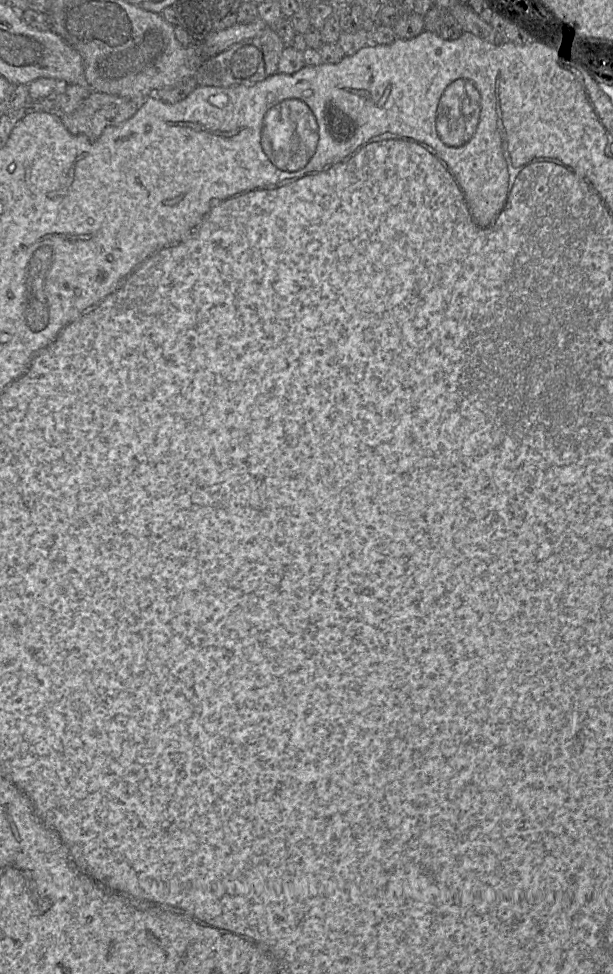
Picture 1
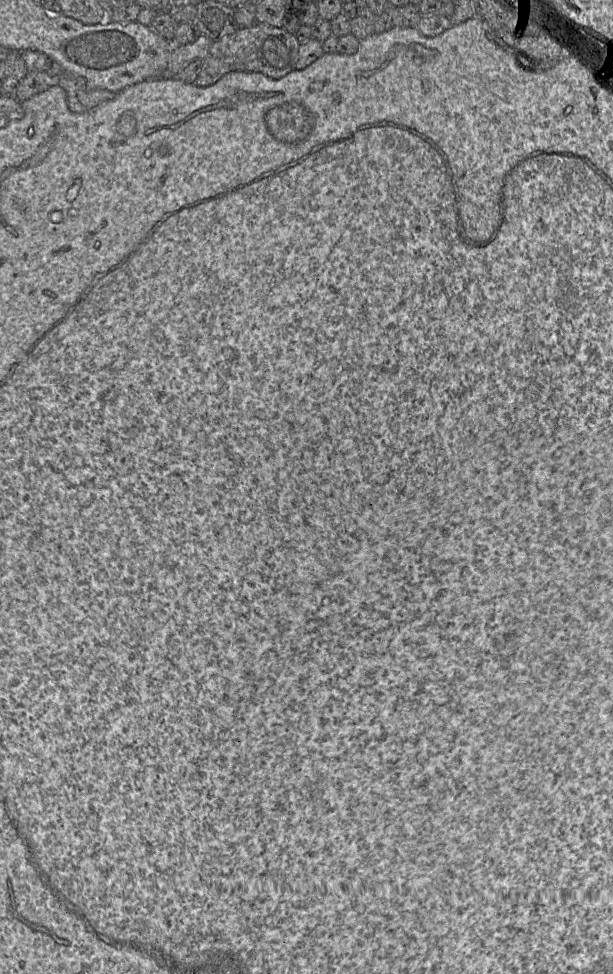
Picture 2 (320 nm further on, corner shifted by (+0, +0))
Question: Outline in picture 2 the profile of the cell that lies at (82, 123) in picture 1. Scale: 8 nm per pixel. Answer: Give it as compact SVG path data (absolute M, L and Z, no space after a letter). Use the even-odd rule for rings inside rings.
M63 72L57 83L64 89L69 109L74 113L84 113L105 101L113 99L117 93L105 89L91 89L85 78Z

